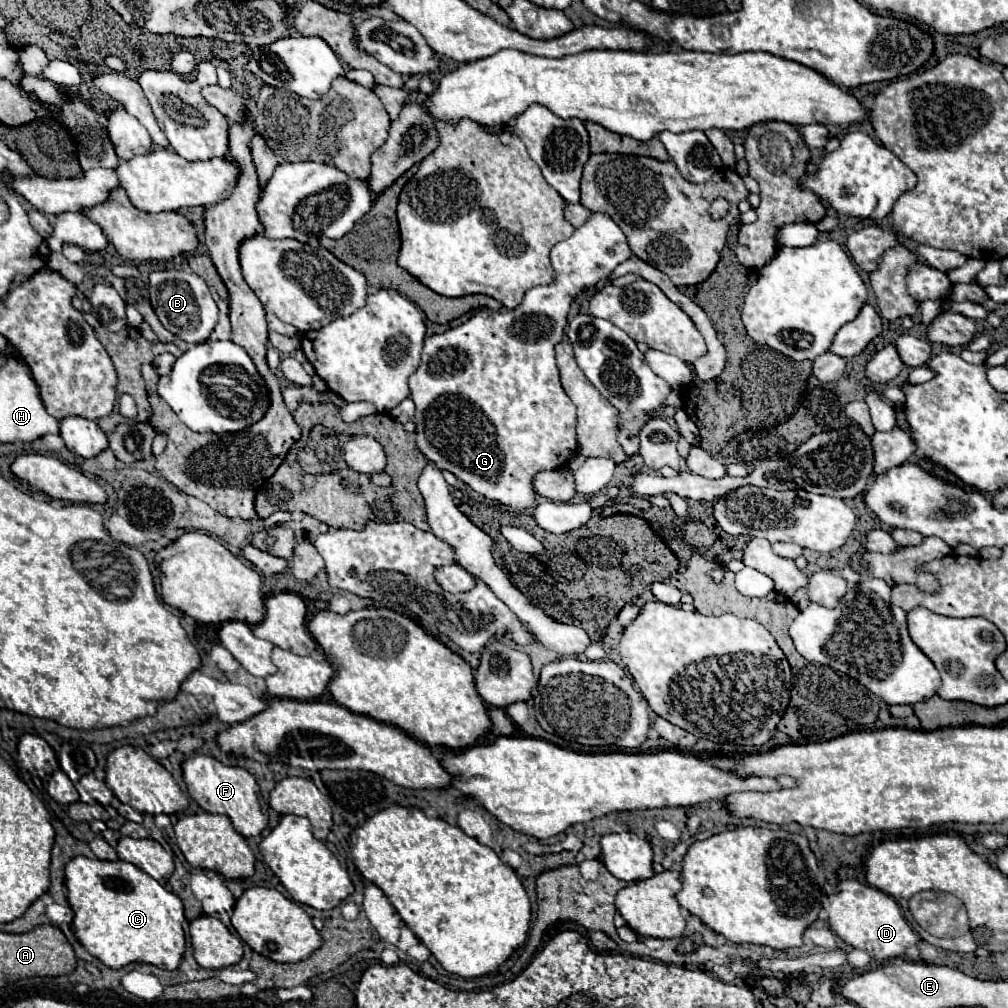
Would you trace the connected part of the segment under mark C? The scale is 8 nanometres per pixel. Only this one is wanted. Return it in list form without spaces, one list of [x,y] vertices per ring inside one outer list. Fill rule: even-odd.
[[[75,856],[65,866],[65,886],[67,886],[67,902],[75,914],[73,918],[75,936],[91,956],[95,956],[105,966],[115,970],[133,962],[147,962],[163,970],[177,970],[185,952],[183,904],[173,892],[163,888],[155,878],[123,860],[105,862],[97,858]]]

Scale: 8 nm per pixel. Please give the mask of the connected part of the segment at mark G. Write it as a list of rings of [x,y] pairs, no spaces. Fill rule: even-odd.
[[[591,214],[571,238],[553,246],[551,266],[555,278],[549,286],[531,288],[523,302],[511,312],[481,310],[461,326],[425,338],[421,364],[409,378],[409,388],[417,408],[413,418],[417,426],[417,450],[427,462],[433,462],[439,470],[449,470],[477,494],[499,502],[513,512],[533,506],[537,500],[533,476],[567,466],[571,456],[579,450],[575,432],[577,408],[559,382],[553,348],[561,342],[573,296],[609,276],[611,270],[629,256],[631,250],[621,228],[605,214]]]

